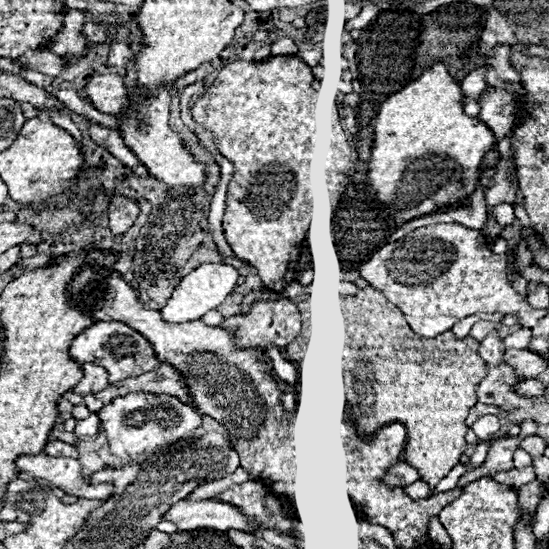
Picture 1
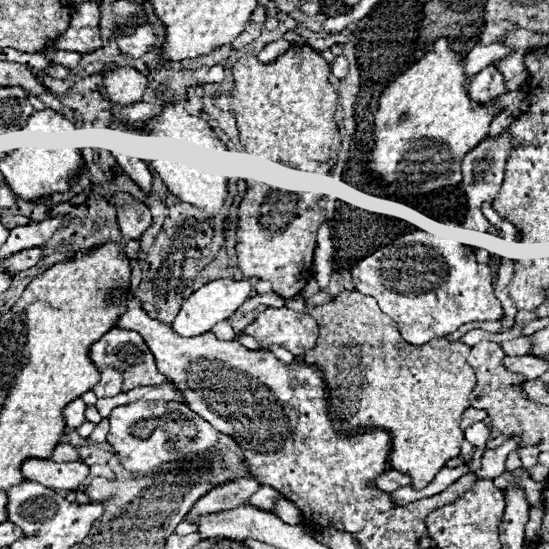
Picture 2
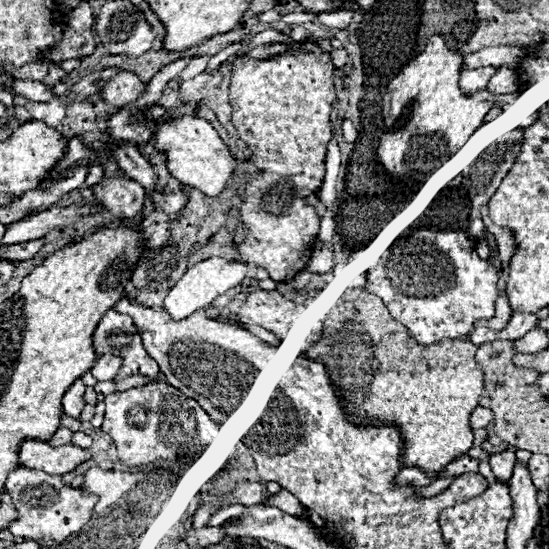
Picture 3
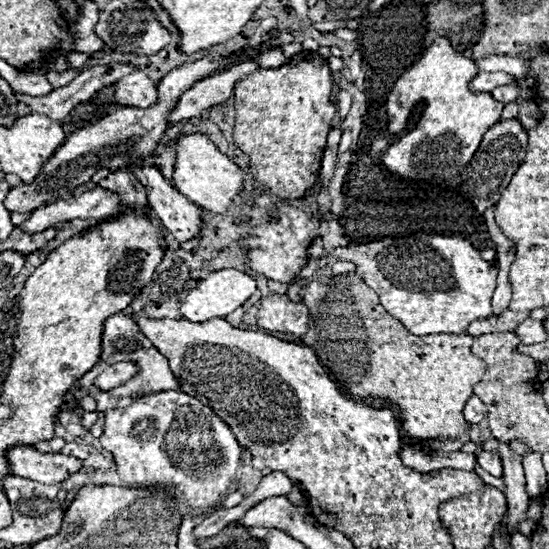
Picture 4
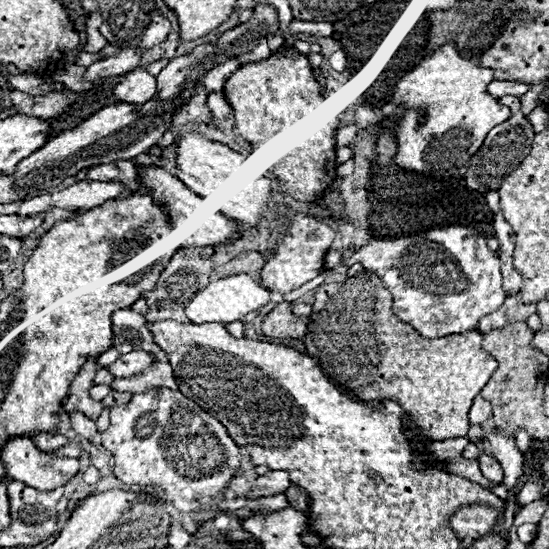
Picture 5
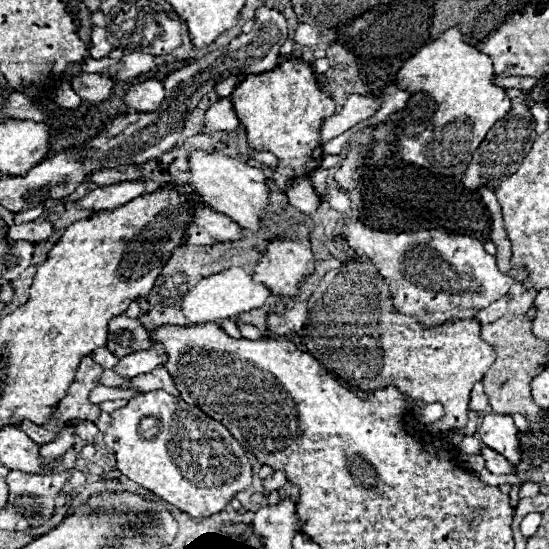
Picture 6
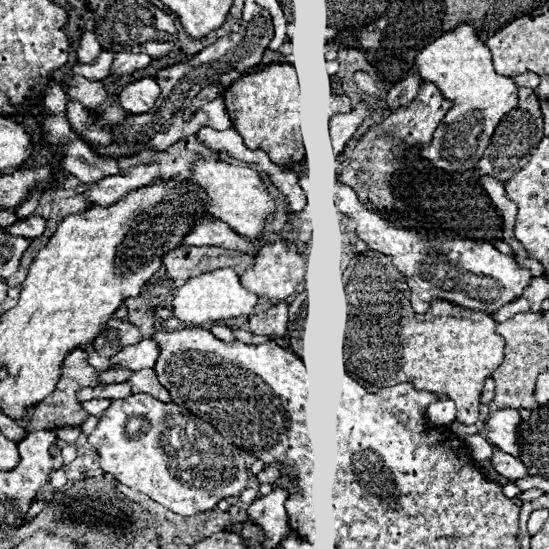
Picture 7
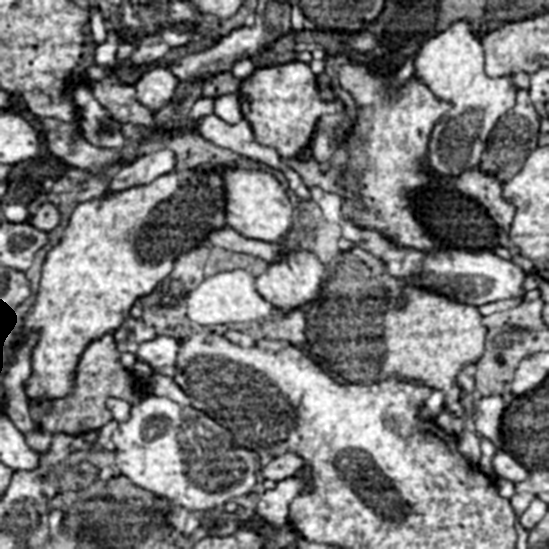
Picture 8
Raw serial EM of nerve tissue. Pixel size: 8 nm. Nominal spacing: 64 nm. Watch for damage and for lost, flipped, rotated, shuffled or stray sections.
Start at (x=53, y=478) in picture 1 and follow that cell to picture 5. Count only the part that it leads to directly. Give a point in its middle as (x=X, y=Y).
(x=24, y=461)

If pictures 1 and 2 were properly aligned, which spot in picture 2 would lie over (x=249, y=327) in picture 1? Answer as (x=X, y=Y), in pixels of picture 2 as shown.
(x=258, y=340)

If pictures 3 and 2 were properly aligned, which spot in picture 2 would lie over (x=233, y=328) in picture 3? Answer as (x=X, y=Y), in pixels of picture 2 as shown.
(x=246, y=345)

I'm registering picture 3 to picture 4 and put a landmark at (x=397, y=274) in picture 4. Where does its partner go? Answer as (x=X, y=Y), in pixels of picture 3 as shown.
(x=406, y=278)

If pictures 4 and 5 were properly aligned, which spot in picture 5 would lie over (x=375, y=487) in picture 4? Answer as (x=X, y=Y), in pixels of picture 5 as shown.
(x=381, y=501)

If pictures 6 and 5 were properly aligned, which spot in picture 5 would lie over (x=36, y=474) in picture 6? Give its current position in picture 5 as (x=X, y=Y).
(x=36, y=485)

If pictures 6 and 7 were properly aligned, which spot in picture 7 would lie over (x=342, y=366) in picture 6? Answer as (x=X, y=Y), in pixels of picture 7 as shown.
(x=359, y=366)

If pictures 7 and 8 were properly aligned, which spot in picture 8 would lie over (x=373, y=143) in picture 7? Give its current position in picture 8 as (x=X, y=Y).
(x=363, y=148)

